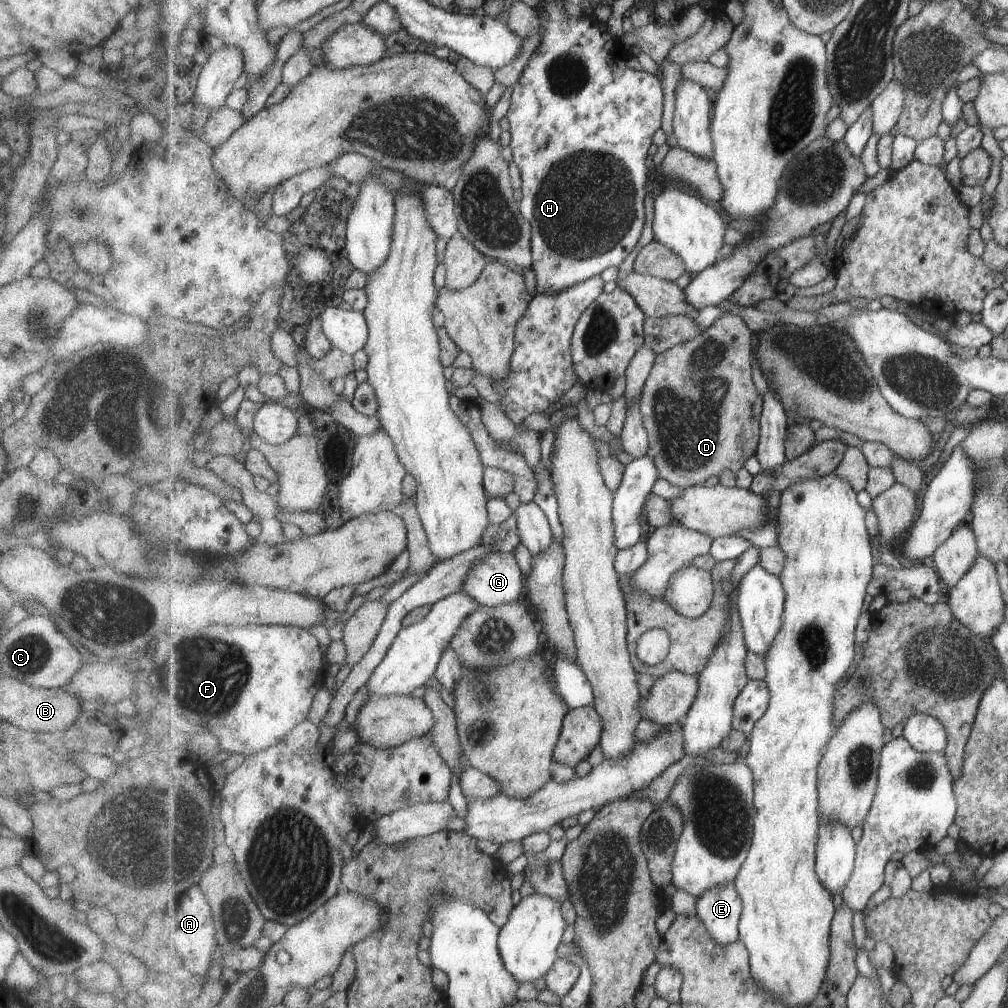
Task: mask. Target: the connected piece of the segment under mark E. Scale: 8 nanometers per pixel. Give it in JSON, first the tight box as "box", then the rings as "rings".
{"box":[697,882,744,946],"rings":[[[734,882],[711,888],[698,900],[697,916],[717,944],[729,946],[741,940],[739,924],[744,904]]]}

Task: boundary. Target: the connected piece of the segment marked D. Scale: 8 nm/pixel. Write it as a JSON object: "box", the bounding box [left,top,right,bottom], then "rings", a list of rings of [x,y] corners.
{"box":[639,313,764,489],"rings":[[[727,313],[697,338],[657,355],[639,408],[650,435],[648,456],[655,460],[660,479],[689,489],[705,484],[711,476],[718,477],[723,470],[737,473],[751,456],[756,456],[762,437],[764,396],[759,395],[753,382],[753,335],[743,318]]]}

